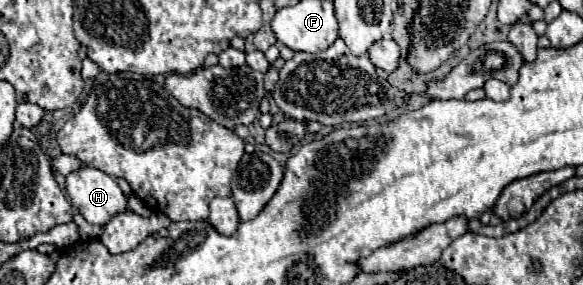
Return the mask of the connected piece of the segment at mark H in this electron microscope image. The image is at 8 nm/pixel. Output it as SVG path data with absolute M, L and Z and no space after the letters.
M96 168L70 172L66 176L66 190L72 204L90 224L104 226L112 216L128 210L128 200L116 180Z

